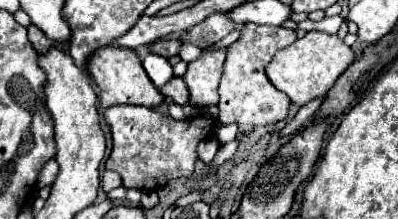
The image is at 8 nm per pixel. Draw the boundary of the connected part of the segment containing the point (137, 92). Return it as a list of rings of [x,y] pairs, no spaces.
[[[102,47],[100,51],[94,51],[86,63],[88,73],[94,77],[98,85],[100,105],[112,107],[112,105],[144,105],[144,107],[158,107],[162,103],[162,93],[150,83],[150,77],[146,75],[142,61],[134,49],[122,49],[122,47]]]

